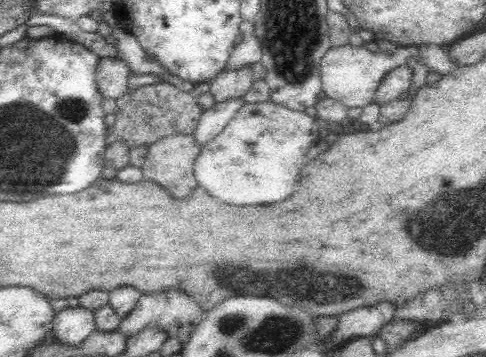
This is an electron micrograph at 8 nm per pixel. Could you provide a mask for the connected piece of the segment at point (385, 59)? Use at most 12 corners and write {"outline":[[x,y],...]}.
{"outline":[[416,46],[333,47],[320,65],[326,97],[376,101],[386,74],[418,60]]}

